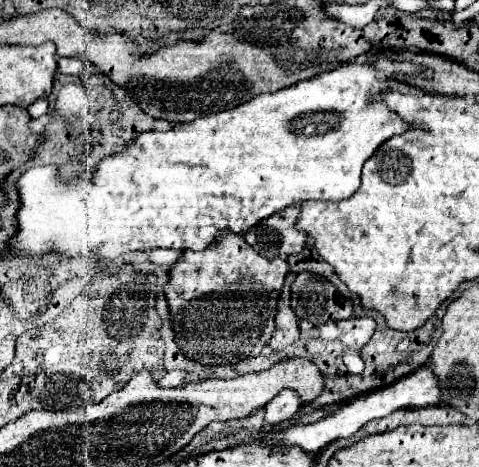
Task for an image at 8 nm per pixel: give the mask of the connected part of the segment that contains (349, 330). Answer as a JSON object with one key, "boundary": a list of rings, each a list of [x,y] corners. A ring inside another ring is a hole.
{"boundary":[[[350,317],[346,321],[338,321],[336,323],[340,329],[340,341],[344,343],[344,363],[348,365],[348,369],[358,369],[364,367],[362,363],[362,347],[370,341],[374,329],[376,329],[376,321],[372,317]]]}

